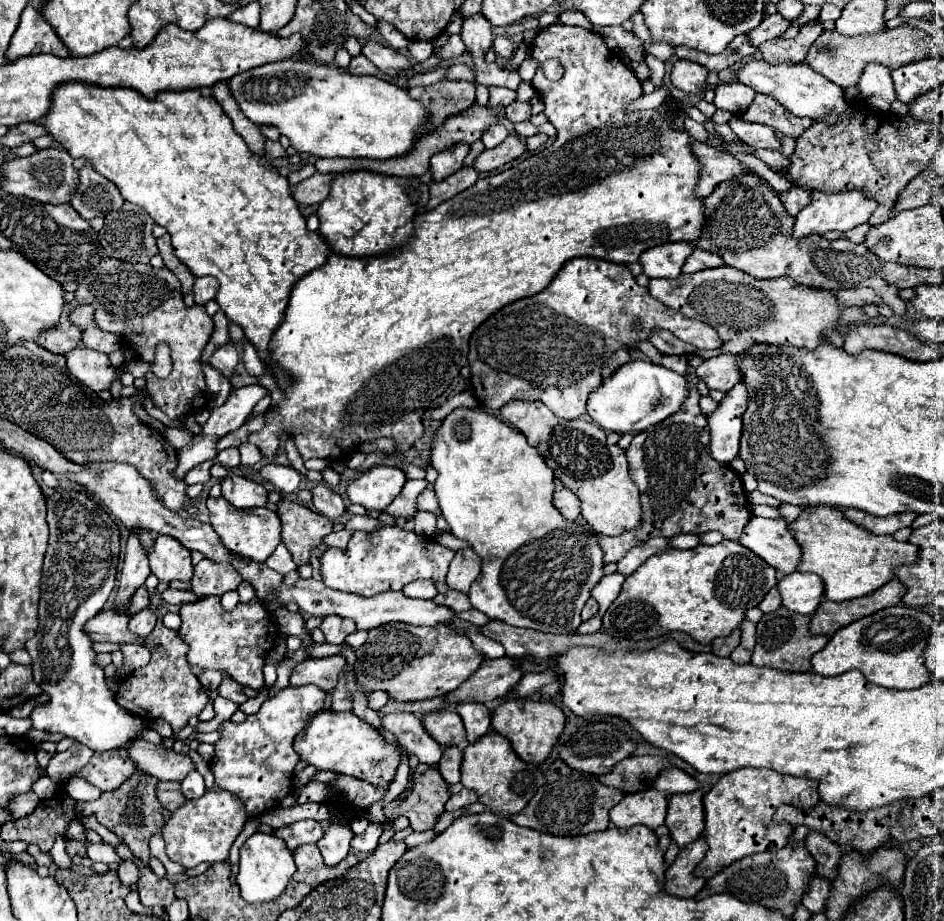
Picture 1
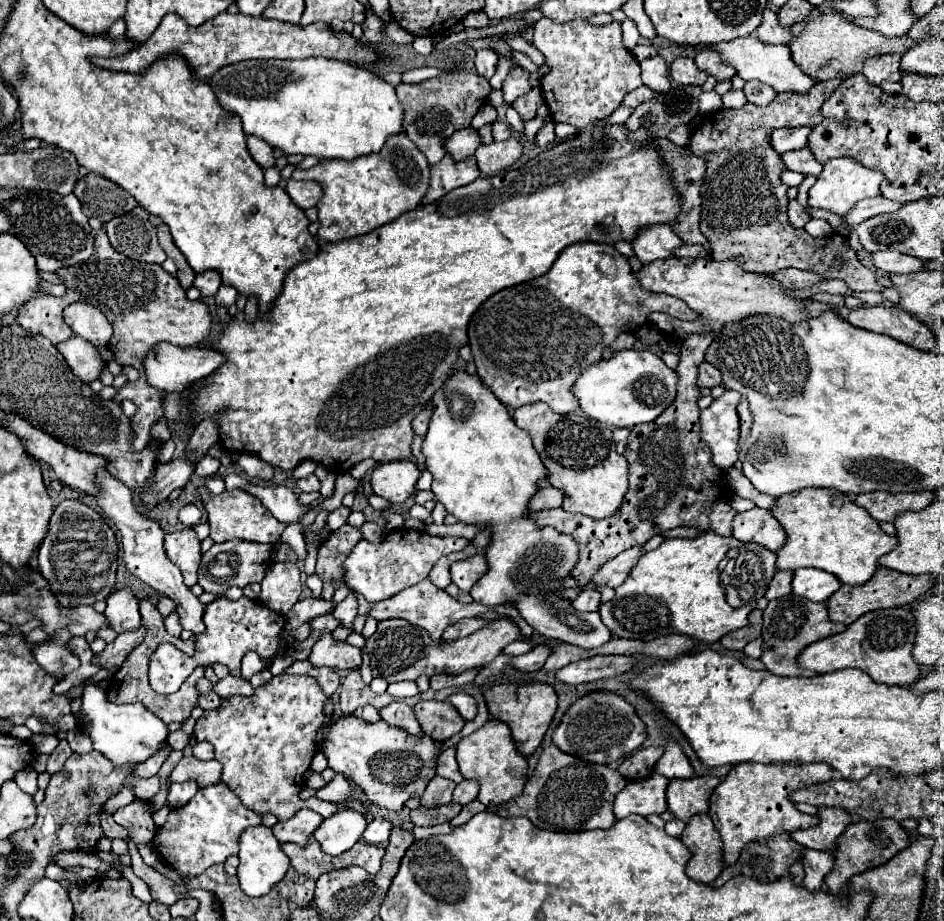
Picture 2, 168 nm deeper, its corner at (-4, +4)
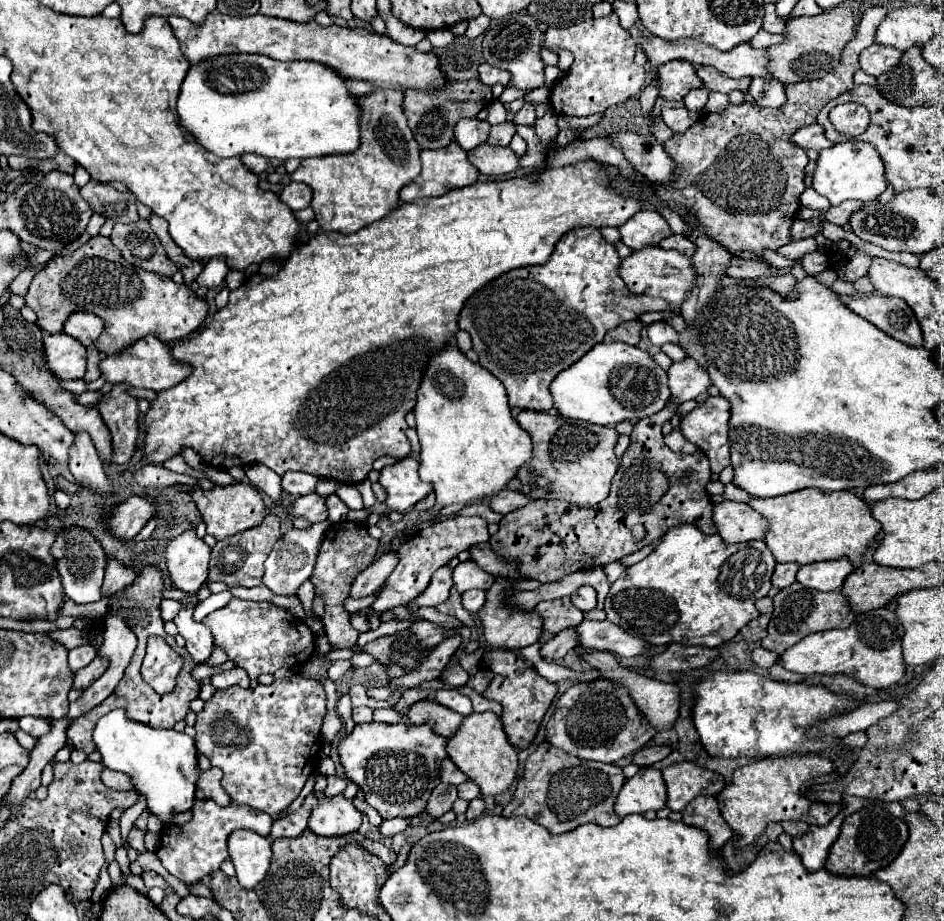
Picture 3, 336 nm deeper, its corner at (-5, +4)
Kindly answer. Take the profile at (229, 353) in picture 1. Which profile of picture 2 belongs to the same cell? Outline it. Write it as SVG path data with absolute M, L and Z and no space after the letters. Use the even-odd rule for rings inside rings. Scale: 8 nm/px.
M160 344L156 346L154 352L148 354L148 358L144 360L144 368L146 368L146 376L148 376L148 384L152 384L154 388L160 390L184 390L186 384L204 378L208 374L212 374L216 368L220 368L220 364L226 362L226 356L218 350L212 348L180 348L180 346L172 346L172 344Z

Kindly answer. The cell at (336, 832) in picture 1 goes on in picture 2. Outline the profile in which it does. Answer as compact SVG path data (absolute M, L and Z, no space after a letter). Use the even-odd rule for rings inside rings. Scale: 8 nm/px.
M338 810L334 816L326 818L324 824L314 832L322 850L330 856L340 856L350 850L366 830L366 818L356 810Z

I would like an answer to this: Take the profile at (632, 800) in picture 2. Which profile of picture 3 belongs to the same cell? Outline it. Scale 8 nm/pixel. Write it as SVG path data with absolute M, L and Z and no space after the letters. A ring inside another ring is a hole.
M647 766L641 768L633 778L629 778L615 802L617 816L625 818L629 814L643 814L647 810L661 810L667 802L667 790L661 770Z

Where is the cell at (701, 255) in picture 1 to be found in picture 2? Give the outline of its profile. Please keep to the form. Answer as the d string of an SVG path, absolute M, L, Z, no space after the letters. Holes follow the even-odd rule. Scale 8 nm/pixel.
M684 244L676 248L678 258L706 258L708 250L702 244Z

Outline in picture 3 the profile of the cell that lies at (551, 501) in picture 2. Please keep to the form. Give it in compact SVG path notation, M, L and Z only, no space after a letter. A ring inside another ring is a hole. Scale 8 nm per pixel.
M503 490L503 492L497 492L491 500L489 500L489 508L493 512L499 512L499 514L509 514L521 506L525 506L529 502L527 496L521 496L519 492L513 492L513 490Z

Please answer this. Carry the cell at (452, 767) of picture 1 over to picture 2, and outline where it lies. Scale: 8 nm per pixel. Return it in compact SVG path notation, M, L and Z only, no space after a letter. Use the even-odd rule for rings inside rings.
M448 748L438 756L438 766L436 766L436 774L442 778L448 778L452 782L462 782L462 774L458 770L458 762L456 762L456 748Z

